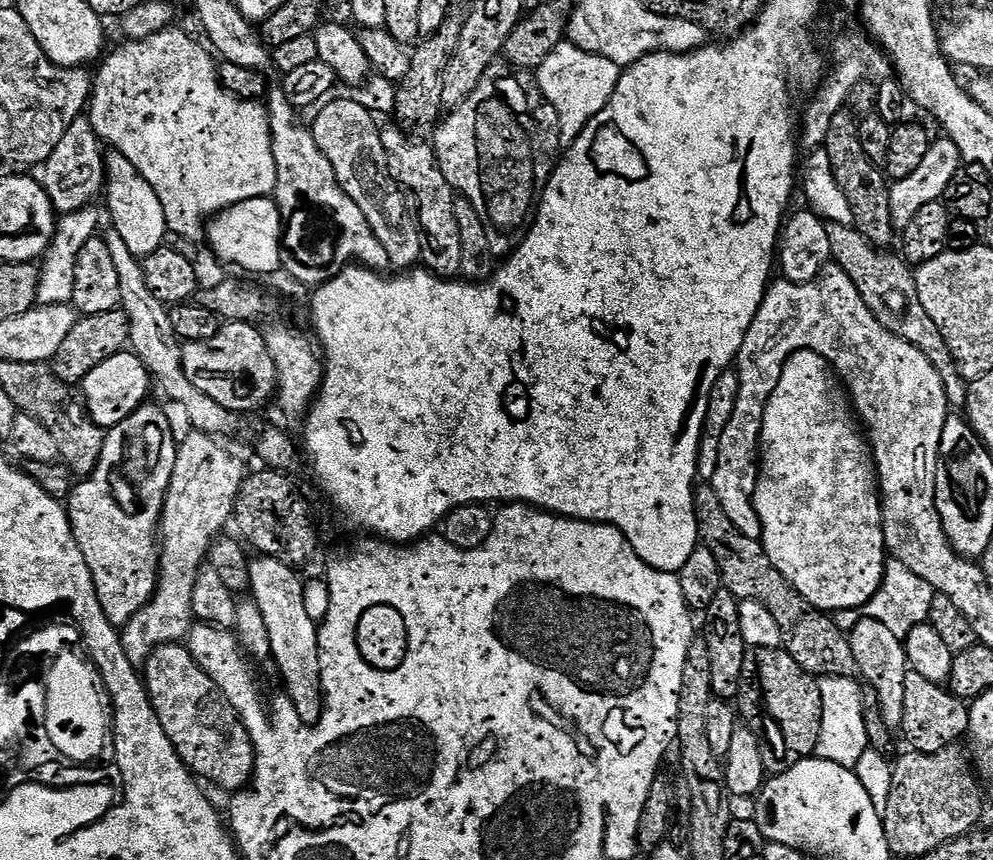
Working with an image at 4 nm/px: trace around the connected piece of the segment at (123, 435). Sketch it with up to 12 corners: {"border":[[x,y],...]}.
{"border":[[161,405],[107,429],[66,501],[117,630],[160,579],[178,443]]}

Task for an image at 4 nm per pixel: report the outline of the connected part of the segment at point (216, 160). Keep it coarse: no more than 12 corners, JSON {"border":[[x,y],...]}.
{"border":[[186,33],[111,49],[86,119],[168,231],[276,191],[267,107]]}

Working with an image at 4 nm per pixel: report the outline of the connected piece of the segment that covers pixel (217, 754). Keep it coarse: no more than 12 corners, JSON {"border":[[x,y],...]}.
{"border":[[179,643],[142,666],[180,761],[235,794],[256,751],[234,706]]}

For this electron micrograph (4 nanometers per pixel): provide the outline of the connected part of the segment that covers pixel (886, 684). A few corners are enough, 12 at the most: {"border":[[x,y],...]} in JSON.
{"border":[[877,619],[850,630],[859,675],[893,730],[910,671],[903,639]]}

